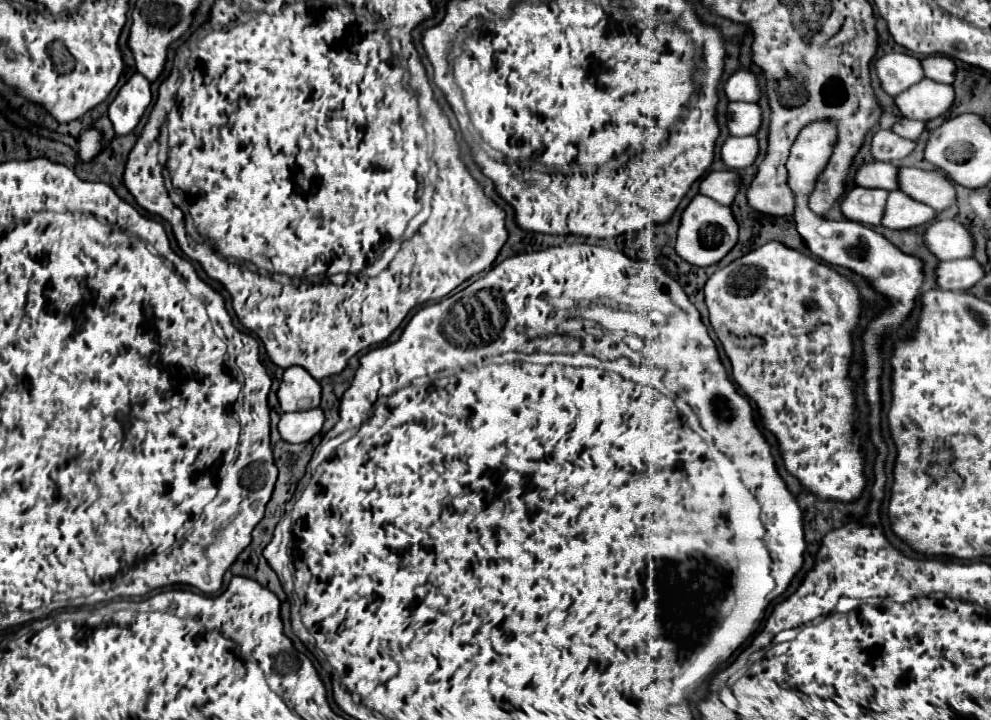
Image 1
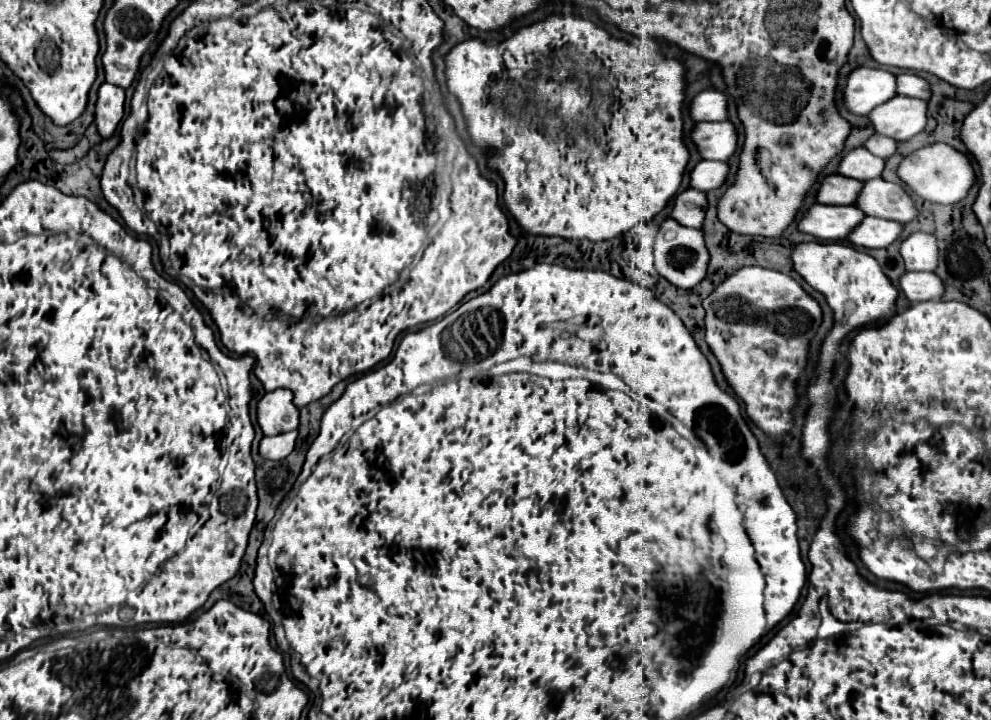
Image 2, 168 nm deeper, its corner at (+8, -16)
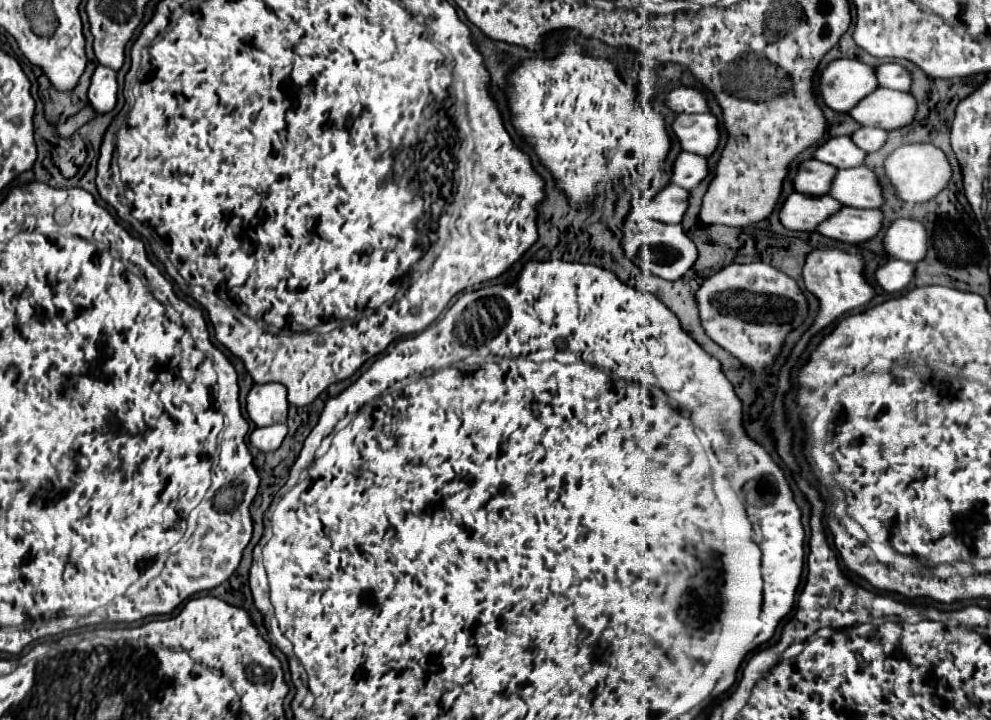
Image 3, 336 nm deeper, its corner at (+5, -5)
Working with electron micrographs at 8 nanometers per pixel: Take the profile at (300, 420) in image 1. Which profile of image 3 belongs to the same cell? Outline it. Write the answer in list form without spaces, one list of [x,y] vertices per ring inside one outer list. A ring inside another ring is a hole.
[[[286,425],[260,427],[260,429],[254,429],[254,433],[250,435],[250,443],[254,447],[258,447],[260,451],[274,451],[274,449],[278,449],[282,445],[286,433],[288,433]]]

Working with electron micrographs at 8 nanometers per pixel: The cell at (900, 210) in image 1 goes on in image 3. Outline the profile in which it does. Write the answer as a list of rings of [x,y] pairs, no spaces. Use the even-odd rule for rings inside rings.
[[[842,207],[836,215],[826,219],[816,231],[844,243],[864,243],[878,235],[884,215],[880,209]]]

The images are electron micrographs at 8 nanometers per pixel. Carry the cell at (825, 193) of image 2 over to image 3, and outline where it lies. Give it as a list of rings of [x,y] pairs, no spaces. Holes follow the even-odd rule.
[[[804,161],[794,177],[794,189],[804,195],[824,195],[828,193],[828,181],[836,175],[834,165],[824,165],[822,161]]]

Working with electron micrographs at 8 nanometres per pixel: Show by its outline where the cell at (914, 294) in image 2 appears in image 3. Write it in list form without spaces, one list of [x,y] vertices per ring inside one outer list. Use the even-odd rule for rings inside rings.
[[[890,259],[886,265],[882,265],[876,271],[876,283],[886,293],[900,293],[904,291],[916,277],[916,265],[908,261],[896,261]]]

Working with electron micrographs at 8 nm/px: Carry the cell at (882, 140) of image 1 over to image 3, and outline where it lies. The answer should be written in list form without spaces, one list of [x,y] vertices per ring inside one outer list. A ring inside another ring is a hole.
[[[850,137],[828,139],[822,147],[816,149],[814,157],[818,161],[824,161],[824,163],[834,165],[838,169],[862,166],[866,161],[866,153],[858,145],[852,145]]]

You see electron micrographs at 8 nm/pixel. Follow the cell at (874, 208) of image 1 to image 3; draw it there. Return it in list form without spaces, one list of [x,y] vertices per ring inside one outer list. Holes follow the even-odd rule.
[[[792,193],[784,201],[780,209],[780,221],[790,231],[814,231],[822,221],[832,217],[832,213],[840,211],[840,201],[832,201],[832,197],[812,197],[804,193]]]

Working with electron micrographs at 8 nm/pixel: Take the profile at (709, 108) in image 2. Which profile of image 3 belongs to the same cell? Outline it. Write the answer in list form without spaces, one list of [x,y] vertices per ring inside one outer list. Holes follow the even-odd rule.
[[[678,87],[668,95],[666,101],[676,113],[710,113],[706,93],[696,87]]]

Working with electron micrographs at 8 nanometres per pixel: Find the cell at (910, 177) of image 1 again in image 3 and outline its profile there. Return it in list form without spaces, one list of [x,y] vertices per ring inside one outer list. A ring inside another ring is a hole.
[[[868,167],[840,169],[832,181],[832,189],[828,195],[848,207],[880,209],[884,205],[880,179]]]

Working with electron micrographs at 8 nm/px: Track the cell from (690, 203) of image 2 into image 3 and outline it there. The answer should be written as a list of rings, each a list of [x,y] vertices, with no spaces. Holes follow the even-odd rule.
[[[678,185],[664,187],[656,197],[644,199],[644,205],[634,205],[628,219],[658,219],[664,223],[682,223],[688,209],[688,191]]]

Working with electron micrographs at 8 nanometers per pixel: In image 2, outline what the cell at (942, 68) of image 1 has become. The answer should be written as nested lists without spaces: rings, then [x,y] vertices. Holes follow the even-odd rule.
[[[899,74],[897,76],[897,94],[927,100],[931,92],[927,90],[927,82],[915,74]]]

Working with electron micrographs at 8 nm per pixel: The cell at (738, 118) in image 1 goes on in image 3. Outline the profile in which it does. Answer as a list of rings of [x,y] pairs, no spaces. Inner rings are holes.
[[[712,113],[704,115],[678,115],[672,123],[676,137],[684,151],[710,157],[720,143],[718,119]]]

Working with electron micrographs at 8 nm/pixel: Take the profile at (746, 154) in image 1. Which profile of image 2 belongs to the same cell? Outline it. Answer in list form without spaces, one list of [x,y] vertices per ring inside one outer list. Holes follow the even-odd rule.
[[[701,160],[701,162],[697,162],[695,168],[691,170],[691,174],[689,174],[689,184],[691,184],[691,188],[695,188],[695,190],[709,192],[709,190],[719,188],[719,186],[725,182],[727,174],[729,174],[727,162],[707,162],[707,160]]]

